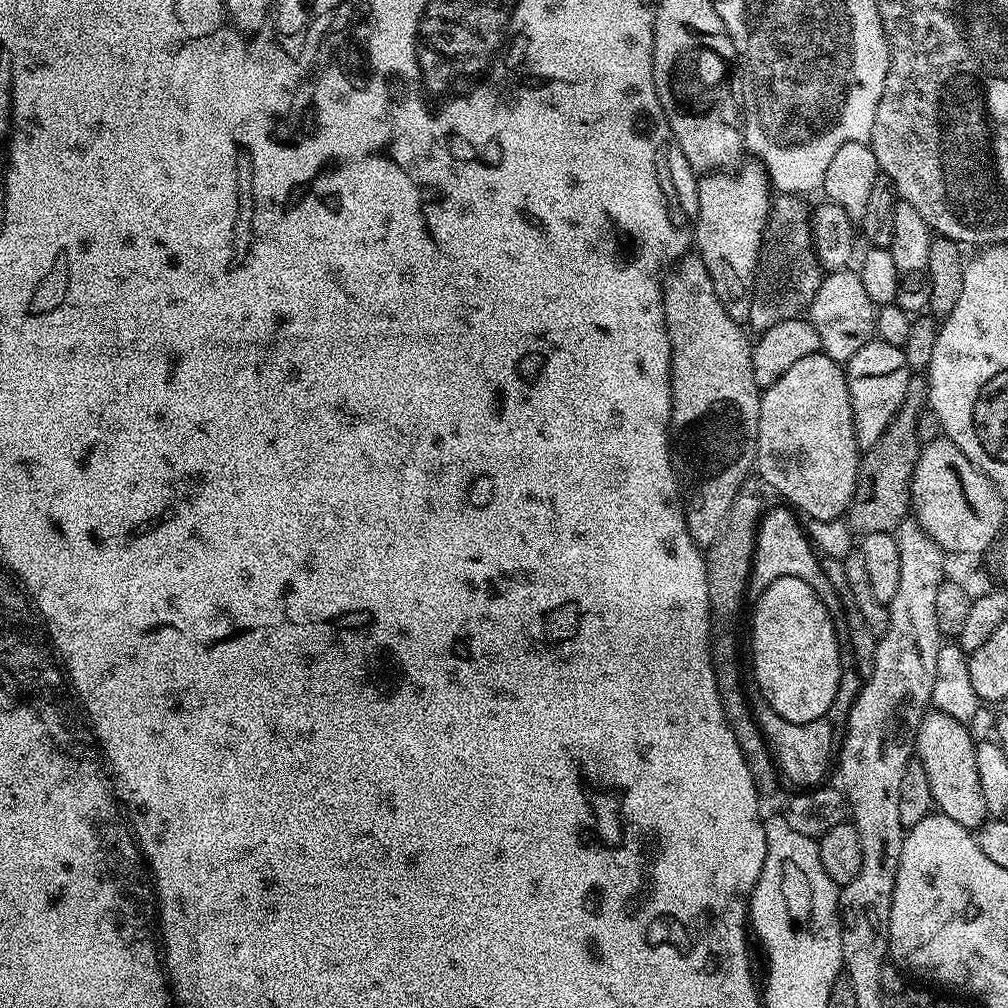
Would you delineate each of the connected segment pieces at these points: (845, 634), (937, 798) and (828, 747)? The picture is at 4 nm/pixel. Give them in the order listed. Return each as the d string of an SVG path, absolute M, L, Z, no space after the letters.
M783 507L772 508L769 512L767 509L761 515L760 525L756 527L756 549L752 555L752 572L748 576L748 596L752 598L759 596L760 589L766 587L770 582L774 582L774 578L783 576L802 578L802 582L806 582L806 586L810 586L814 590L814 594L818 594L818 598L822 598L822 606L826 606L832 624L836 628L836 637L841 644L840 652L848 652L852 649L851 643L849 643L848 616L844 613L843 606L840 605L840 596L836 593L835 586L828 581L823 566L820 565L821 557L813 548L805 525L796 521L797 513L791 507Z
M937 710L924 713L916 728L914 756L920 760L930 784L932 803L946 818L954 818L958 826L975 830L989 819L986 798L982 798L982 784L978 782L976 761L977 741L963 723Z
M762 698L751 701L752 715L756 717L757 726L760 728L772 757L783 779L789 780L792 784L800 784L801 789L808 790L819 785L820 780L828 772L830 756L834 754L836 742L836 730L827 717L815 719L814 722L794 723L786 722Z

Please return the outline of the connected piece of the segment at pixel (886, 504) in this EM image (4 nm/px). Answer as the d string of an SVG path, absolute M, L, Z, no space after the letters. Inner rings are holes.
M905 403L896 413L884 437L860 457L856 489L846 513L849 528L856 534L895 533L900 523L909 515L912 495L912 475L922 447L916 433L918 408Z

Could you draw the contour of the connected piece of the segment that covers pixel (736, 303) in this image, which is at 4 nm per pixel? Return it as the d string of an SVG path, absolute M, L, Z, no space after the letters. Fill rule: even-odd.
M751 163L741 172L729 174L721 170L705 175L696 185L698 214L694 221L694 248L710 274L710 282L714 282L726 314L741 322L747 321L750 314L757 260L770 205L768 173L759 163Z

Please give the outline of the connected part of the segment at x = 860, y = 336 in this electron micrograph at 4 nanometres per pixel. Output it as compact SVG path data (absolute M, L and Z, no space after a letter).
M846 267L829 271L823 277L812 304L807 308L806 316L818 334L820 351L831 360L846 362L877 335L877 311L877 305L872 304L866 295L859 271Z

